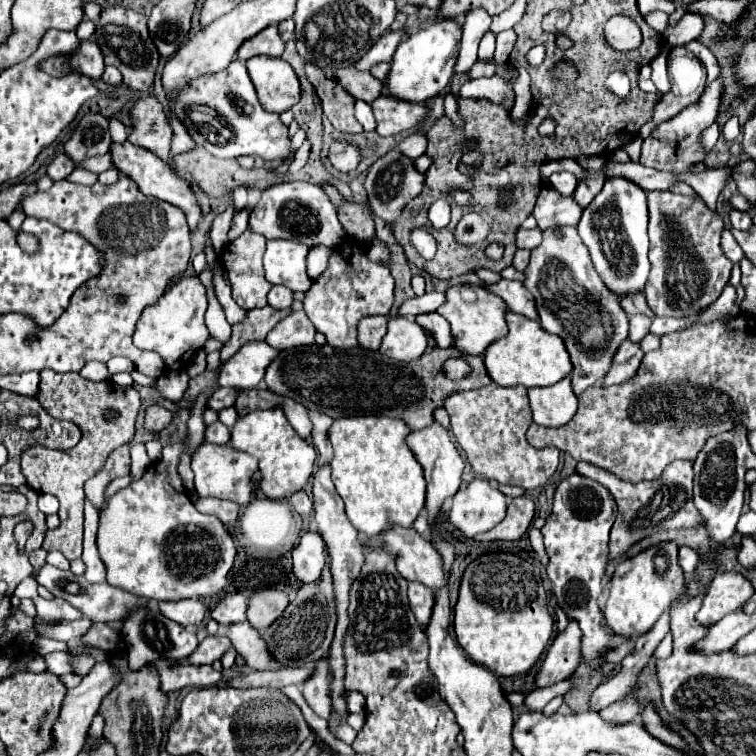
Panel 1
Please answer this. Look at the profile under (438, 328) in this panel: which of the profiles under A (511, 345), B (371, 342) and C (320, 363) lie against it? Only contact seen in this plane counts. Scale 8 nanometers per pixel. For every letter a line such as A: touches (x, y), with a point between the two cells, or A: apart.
A: apart
B: apart
C: touches (444, 348)

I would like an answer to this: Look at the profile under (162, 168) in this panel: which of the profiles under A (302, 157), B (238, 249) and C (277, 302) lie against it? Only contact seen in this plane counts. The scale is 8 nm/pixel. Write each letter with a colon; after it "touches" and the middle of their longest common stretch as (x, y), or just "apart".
A: apart
B: apart
C: apart

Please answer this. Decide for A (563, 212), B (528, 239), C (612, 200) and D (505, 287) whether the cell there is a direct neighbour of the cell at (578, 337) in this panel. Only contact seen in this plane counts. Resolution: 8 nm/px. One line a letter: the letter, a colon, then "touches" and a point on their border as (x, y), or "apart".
A: touches (559, 226)
B: touches (540, 241)
C: touches (594, 265)
D: touches (533, 297)

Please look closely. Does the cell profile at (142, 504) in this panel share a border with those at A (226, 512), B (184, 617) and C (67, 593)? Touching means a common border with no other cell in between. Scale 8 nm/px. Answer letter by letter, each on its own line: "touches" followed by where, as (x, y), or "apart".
A: touches (212, 514)
B: touches (180, 599)
C: touches (125, 590)

